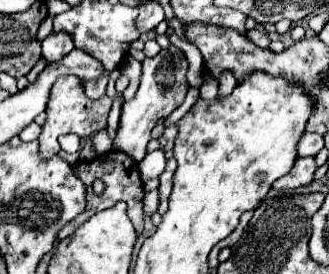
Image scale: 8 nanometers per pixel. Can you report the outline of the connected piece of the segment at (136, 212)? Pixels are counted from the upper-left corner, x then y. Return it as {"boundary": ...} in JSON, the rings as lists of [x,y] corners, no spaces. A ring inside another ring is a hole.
{"boundary":[[[108,152],[108,154],[102,154],[96,158],[96,176],[98,180],[104,182],[106,190],[102,194],[94,194],[94,196],[86,196],[86,210],[82,212],[84,216],[92,216],[104,208],[110,208],[114,206],[116,202],[126,202],[128,204],[128,214],[130,214],[130,220],[136,228],[136,234],[140,236],[142,230],[144,230],[144,218],[142,218],[142,198],[144,198],[144,186],[142,186],[142,180],[140,180],[140,174],[138,174],[138,168],[136,168],[136,162],[132,162],[132,158],[124,156],[120,158],[116,152]]]}

